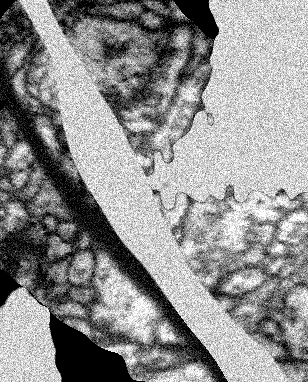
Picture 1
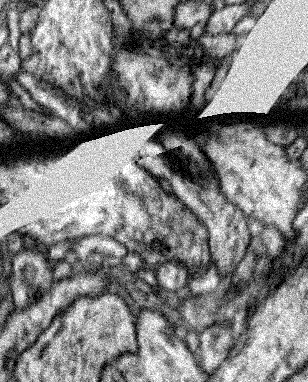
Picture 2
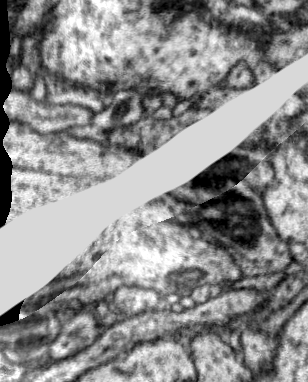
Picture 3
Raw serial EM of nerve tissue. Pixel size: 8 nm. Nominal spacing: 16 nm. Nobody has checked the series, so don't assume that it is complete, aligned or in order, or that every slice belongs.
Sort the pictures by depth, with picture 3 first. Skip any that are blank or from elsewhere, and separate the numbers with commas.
3, 2, 1

